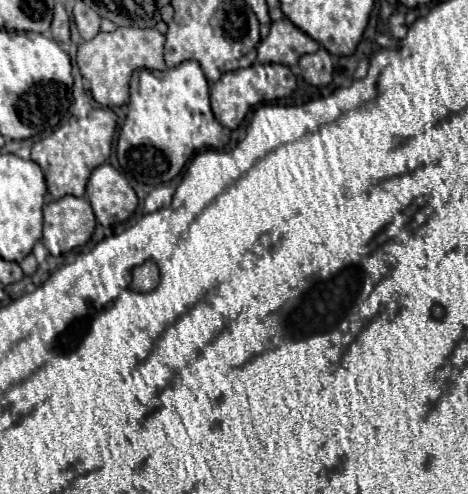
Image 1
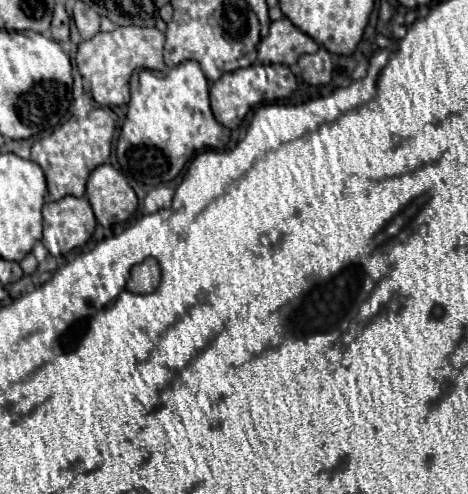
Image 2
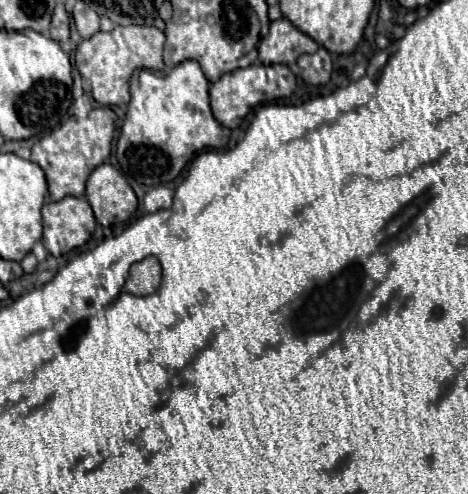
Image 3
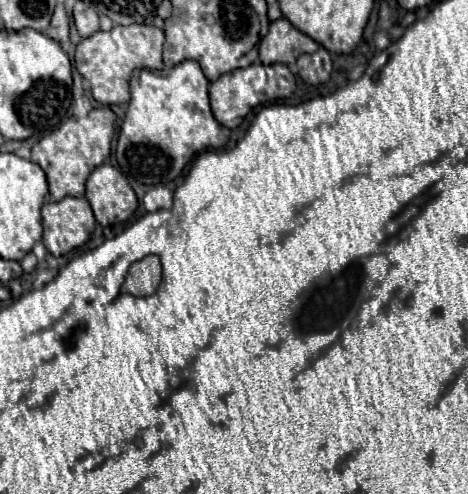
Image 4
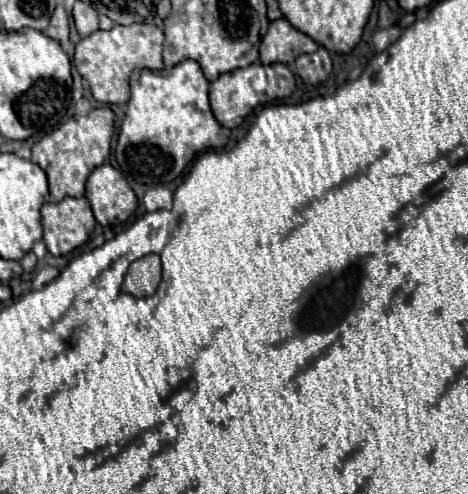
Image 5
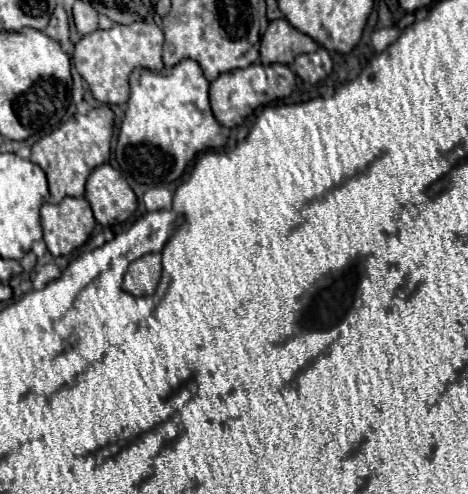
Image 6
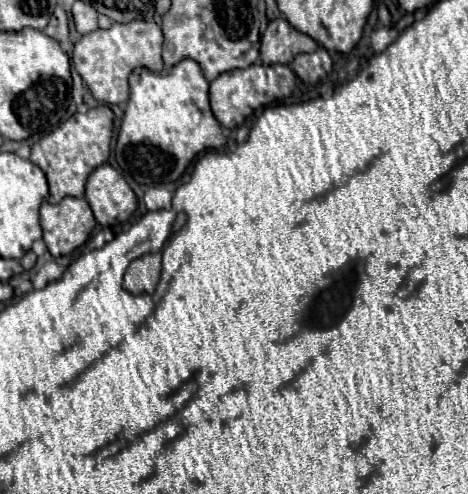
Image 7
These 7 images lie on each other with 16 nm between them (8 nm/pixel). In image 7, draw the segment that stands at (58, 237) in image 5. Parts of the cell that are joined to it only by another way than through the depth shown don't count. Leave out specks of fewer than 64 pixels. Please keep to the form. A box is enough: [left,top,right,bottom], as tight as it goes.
[40,196,96,258]

